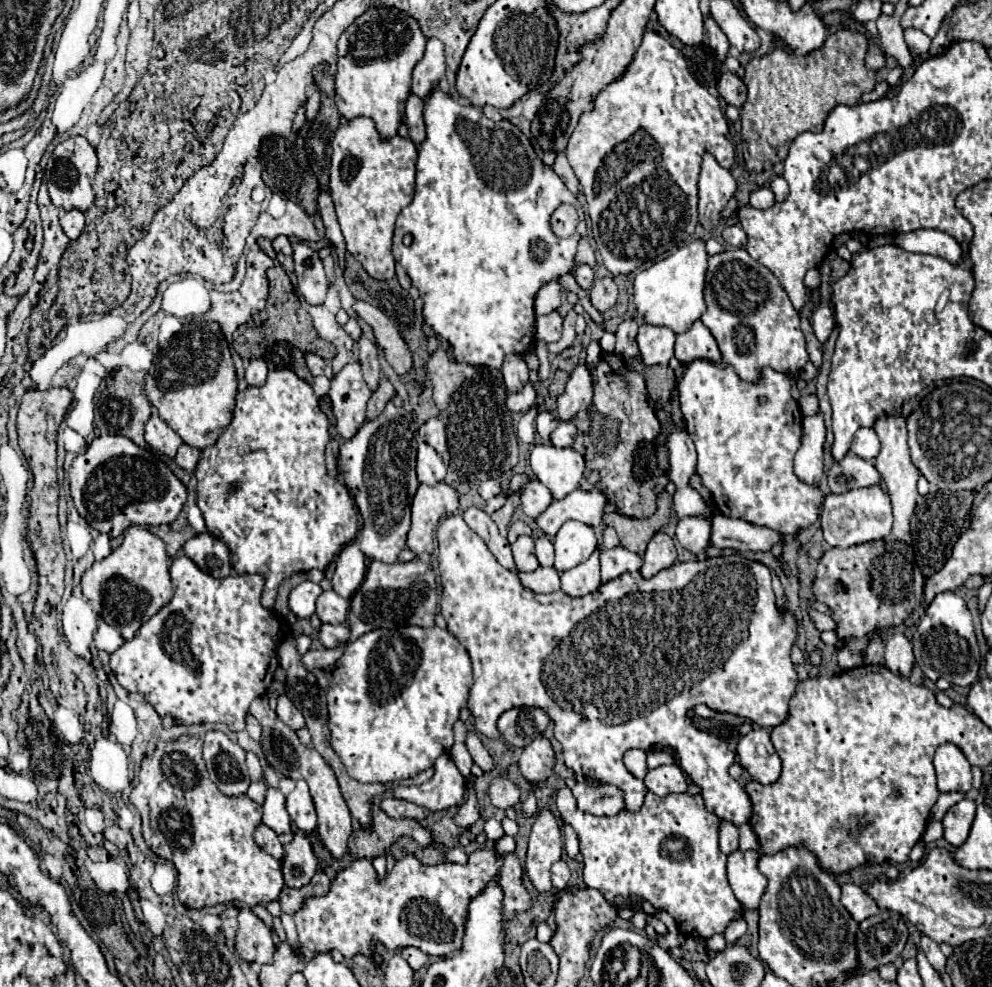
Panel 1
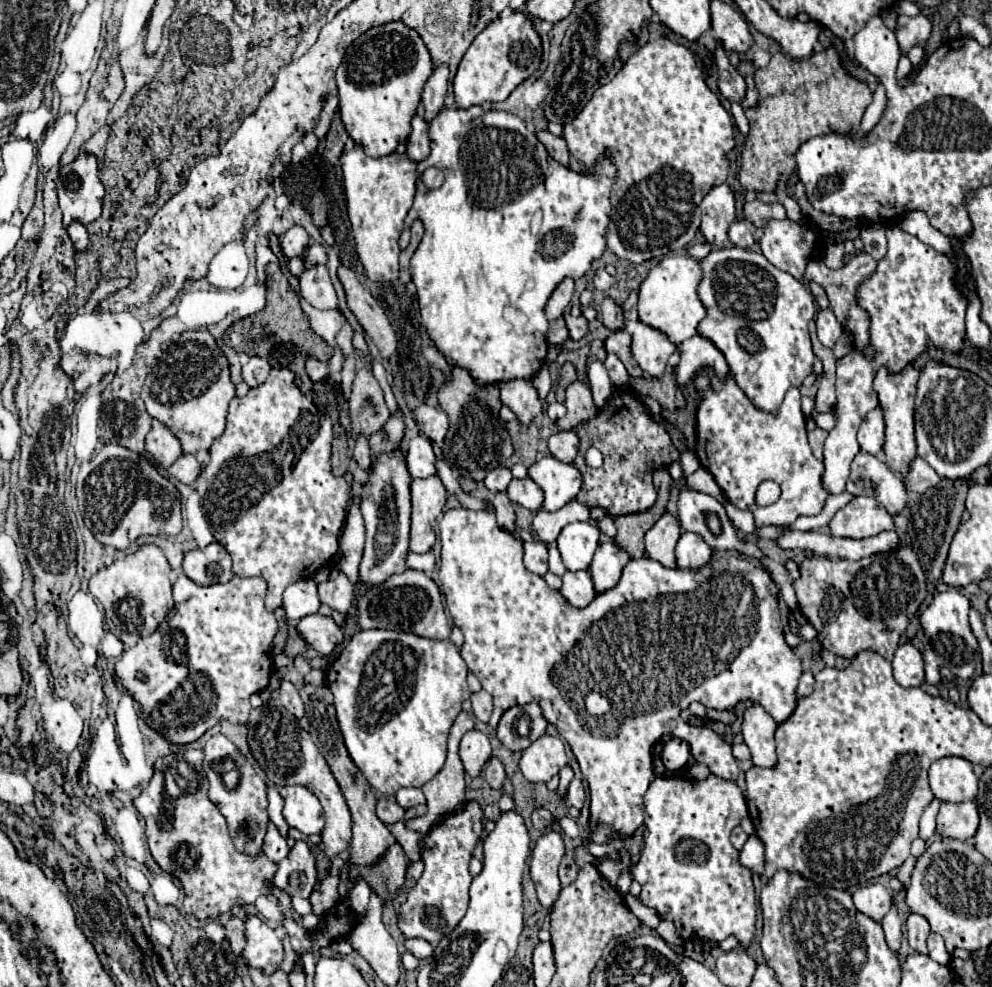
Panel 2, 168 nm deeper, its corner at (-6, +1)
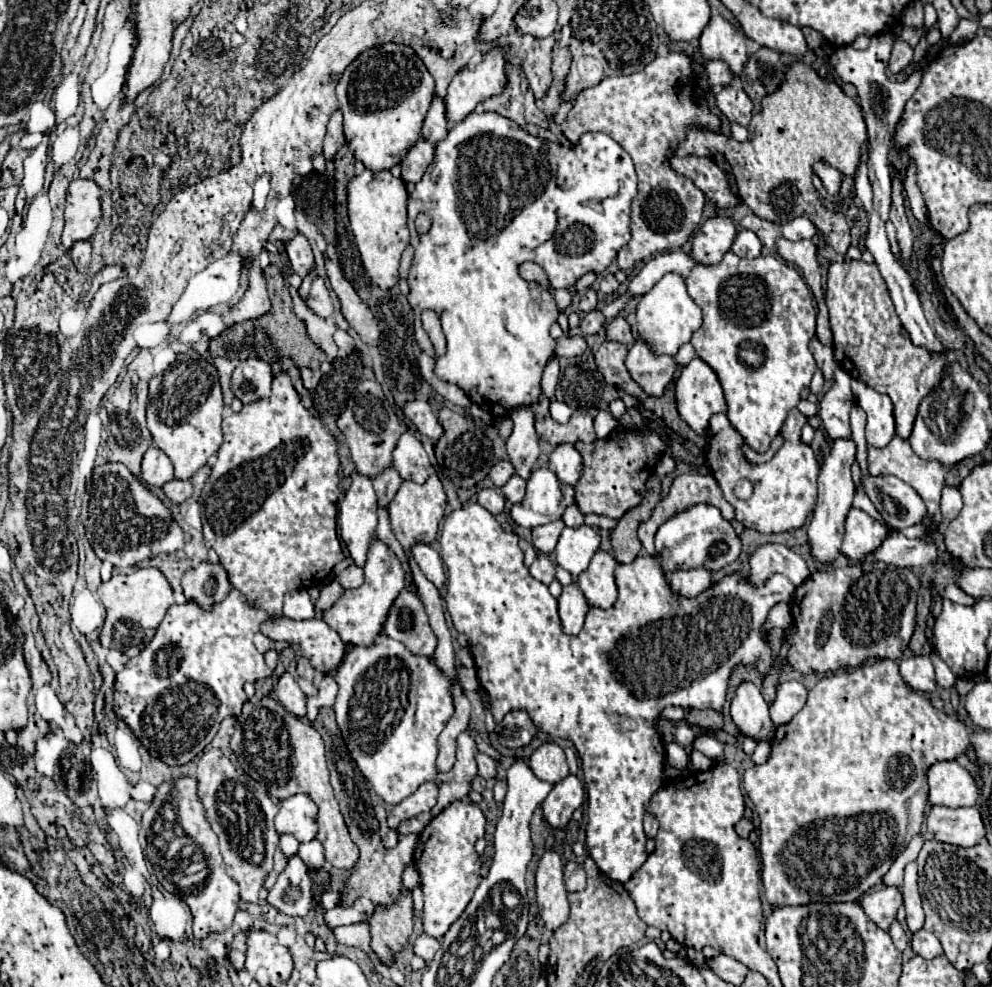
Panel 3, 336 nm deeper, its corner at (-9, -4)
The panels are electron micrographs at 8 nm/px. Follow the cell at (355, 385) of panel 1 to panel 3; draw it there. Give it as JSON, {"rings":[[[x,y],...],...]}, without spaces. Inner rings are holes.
{"rings":[[[360,473],[352,475],[352,485],[340,503],[340,535],[346,543],[350,557],[358,567],[364,567],[368,547],[374,539],[378,525],[378,505],[372,481]]]}

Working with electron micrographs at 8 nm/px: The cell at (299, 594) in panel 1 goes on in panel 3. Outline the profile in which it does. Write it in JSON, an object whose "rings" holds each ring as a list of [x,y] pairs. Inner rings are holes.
{"rings":[[[296,589],[284,595],[284,617],[290,619],[312,619],[314,605],[306,589]]]}

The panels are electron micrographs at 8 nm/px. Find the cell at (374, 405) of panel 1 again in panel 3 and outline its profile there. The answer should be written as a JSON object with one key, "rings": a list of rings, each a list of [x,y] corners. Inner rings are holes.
{"rings":[[[388,467],[380,477],[376,477],[374,479],[374,489],[376,489],[376,495],[378,495],[378,505],[388,509],[388,505],[394,499],[400,485],[402,485],[402,479],[396,473],[394,467]]]}

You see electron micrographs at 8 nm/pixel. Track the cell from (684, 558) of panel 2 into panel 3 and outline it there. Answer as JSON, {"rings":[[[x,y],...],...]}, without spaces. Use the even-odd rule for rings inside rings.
{"rings":[[[704,567],[692,569],[692,571],[674,571],[668,583],[674,595],[682,595],[690,599],[710,587],[710,573]]]}

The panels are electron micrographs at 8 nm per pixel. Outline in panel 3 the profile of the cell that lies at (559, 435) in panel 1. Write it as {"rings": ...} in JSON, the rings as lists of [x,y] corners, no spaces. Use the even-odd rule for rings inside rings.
{"rings":[[[558,445],[550,457],[550,471],[558,475],[558,479],[566,485],[576,485],[582,475],[582,457],[574,449],[574,445]]]}

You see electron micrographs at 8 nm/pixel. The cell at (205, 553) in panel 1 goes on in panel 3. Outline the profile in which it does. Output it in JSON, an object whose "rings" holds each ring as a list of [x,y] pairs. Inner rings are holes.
{"rings":[[[200,563],[194,569],[188,569],[182,577],[186,601],[198,603],[204,611],[210,611],[214,603],[220,603],[230,593],[228,575],[220,563]]]}

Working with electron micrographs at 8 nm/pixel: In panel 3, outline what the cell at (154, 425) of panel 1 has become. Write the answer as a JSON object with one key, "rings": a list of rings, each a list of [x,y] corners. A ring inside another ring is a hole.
{"rings":[[[150,447],[142,459],[142,479],[150,487],[162,487],[170,479],[174,479],[174,469],[166,453],[158,447]]]}

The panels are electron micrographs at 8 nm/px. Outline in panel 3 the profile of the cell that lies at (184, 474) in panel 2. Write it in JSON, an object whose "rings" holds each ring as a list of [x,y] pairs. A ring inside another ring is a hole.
{"rings":[[[172,479],[172,481],[166,483],[162,489],[164,489],[166,497],[168,497],[172,503],[178,503],[178,505],[192,495],[192,483],[190,483],[190,481]]]}

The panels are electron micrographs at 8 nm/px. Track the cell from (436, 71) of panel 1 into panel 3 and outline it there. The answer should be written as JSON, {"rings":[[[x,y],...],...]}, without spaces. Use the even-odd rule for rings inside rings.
{"rings":[[[434,99],[432,107],[424,119],[422,125],[422,139],[430,141],[430,143],[438,143],[448,135],[448,123],[444,117],[444,101],[442,99]]]}

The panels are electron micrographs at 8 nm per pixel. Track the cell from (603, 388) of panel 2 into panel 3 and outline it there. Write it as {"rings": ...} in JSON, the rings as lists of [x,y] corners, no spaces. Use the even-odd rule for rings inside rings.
{"rings":[[[598,411],[596,421],[594,421],[596,437],[598,437],[598,439],[606,439],[606,437],[612,433],[612,429],[614,429],[614,427],[616,427],[616,421],[612,419],[610,411]]]}

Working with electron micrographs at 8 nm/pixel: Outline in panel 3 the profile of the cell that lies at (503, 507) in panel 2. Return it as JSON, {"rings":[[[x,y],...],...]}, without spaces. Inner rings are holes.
{"rings":[[[482,489],[478,493],[478,503],[494,515],[504,511],[504,497],[496,489]]]}

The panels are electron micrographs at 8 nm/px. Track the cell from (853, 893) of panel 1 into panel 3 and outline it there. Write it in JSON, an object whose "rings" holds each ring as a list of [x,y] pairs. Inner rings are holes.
{"rings":[[[880,887],[868,891],[862,897],[862,909],[880,929],[888,931],[890,923],[896,919],[896,911],[902,905],[902,893],[898,887]]]}

